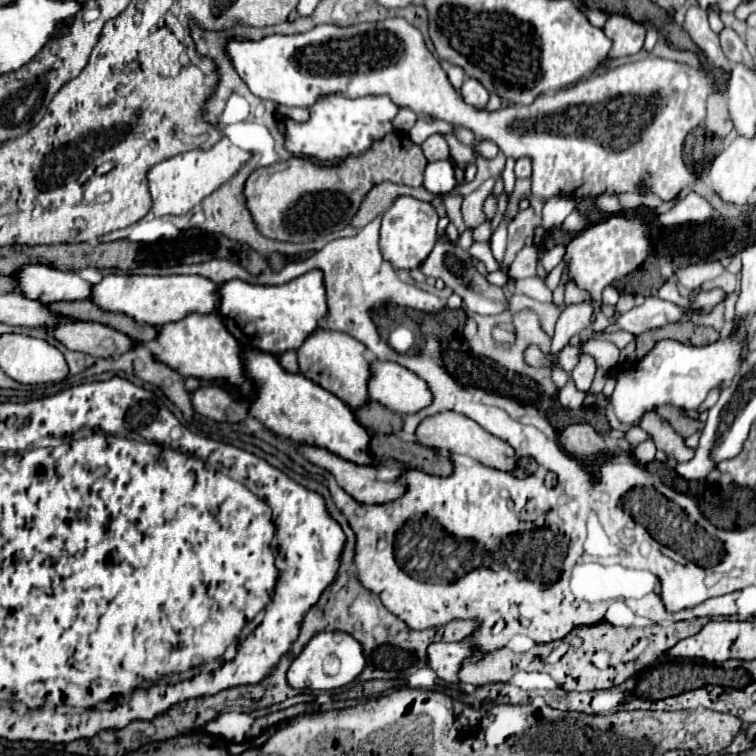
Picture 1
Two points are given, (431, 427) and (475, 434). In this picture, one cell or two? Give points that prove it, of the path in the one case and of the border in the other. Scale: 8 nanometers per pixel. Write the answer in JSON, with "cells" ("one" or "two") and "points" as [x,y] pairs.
{"cells":"one","points":[[456,430]]}

